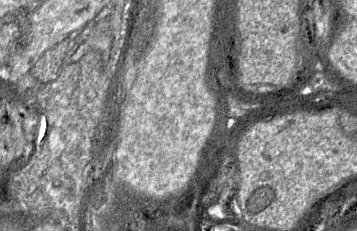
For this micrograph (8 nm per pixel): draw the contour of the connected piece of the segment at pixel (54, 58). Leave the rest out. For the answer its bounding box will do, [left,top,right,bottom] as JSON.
[30,37,73,84]

